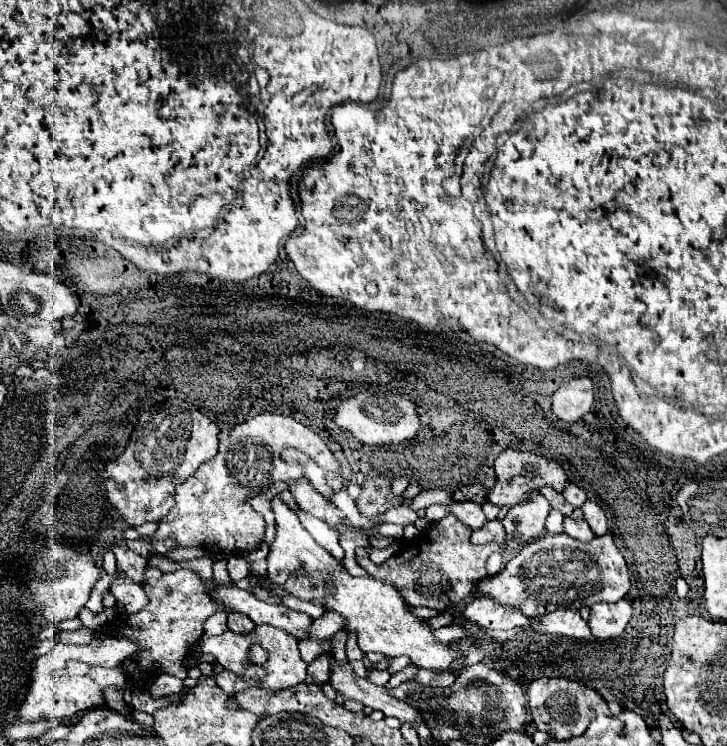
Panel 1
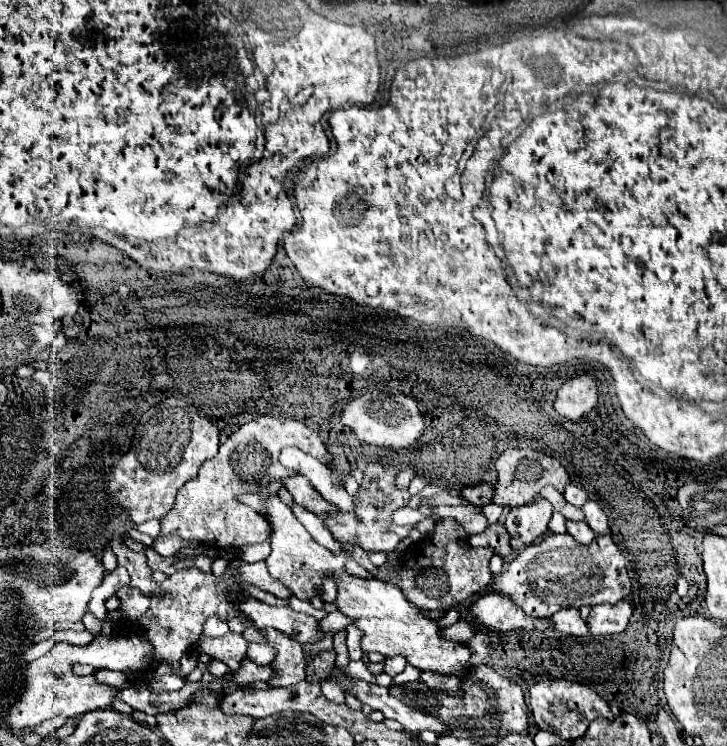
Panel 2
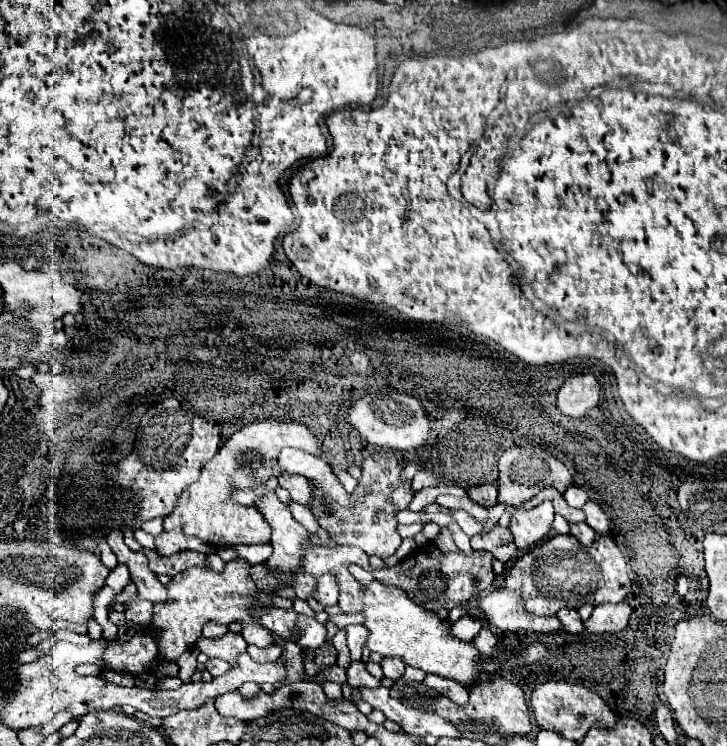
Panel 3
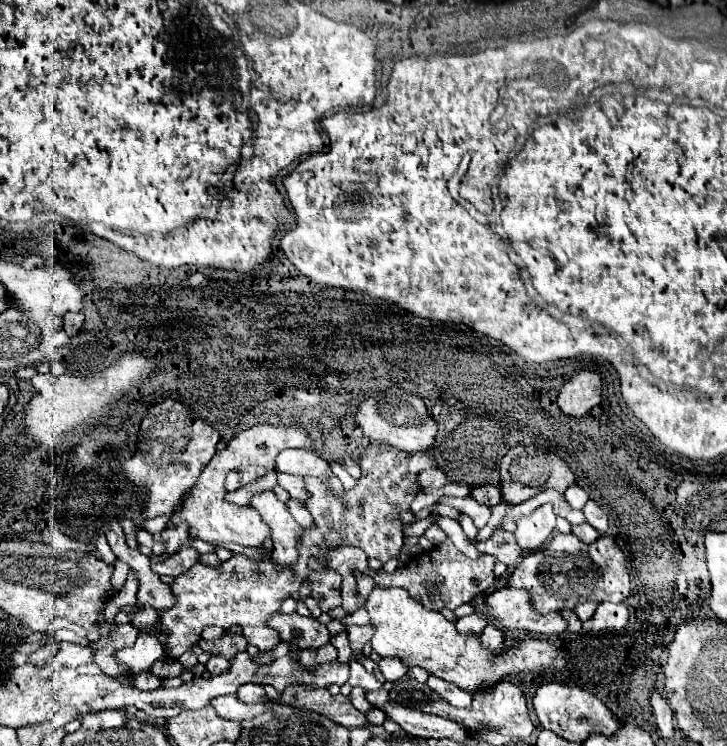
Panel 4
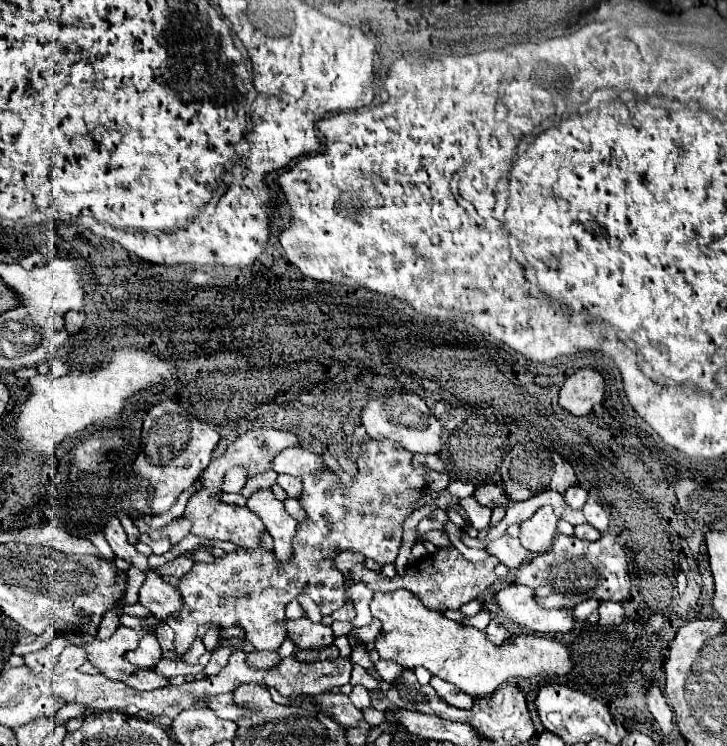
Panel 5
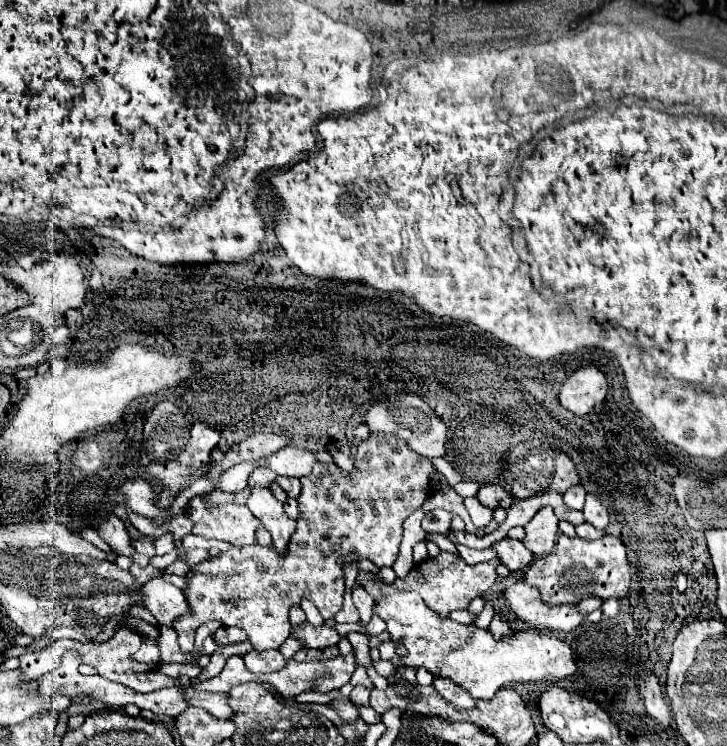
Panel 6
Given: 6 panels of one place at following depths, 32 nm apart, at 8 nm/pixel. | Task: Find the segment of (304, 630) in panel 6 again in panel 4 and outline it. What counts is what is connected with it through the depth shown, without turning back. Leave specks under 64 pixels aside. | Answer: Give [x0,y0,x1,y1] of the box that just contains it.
[268,612,330,648]

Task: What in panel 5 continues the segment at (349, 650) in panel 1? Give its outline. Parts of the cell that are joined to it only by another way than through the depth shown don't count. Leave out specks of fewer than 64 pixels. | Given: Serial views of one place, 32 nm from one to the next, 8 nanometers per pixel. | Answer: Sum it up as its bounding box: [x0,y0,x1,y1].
[350,620,380,646]

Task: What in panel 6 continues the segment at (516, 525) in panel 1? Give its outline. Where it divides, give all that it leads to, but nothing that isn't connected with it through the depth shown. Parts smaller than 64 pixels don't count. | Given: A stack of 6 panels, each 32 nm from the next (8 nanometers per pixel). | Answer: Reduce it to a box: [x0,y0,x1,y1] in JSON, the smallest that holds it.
[522,506,558,556]

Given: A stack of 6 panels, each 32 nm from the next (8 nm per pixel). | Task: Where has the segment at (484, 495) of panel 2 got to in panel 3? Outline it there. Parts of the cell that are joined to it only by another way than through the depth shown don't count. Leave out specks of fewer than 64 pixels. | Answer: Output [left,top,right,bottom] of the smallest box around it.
[466,484,496,506]

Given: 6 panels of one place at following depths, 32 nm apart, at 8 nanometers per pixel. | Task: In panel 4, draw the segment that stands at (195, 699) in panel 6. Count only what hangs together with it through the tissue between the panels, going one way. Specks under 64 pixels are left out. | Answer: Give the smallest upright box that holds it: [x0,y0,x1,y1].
[212,694,264,720]

